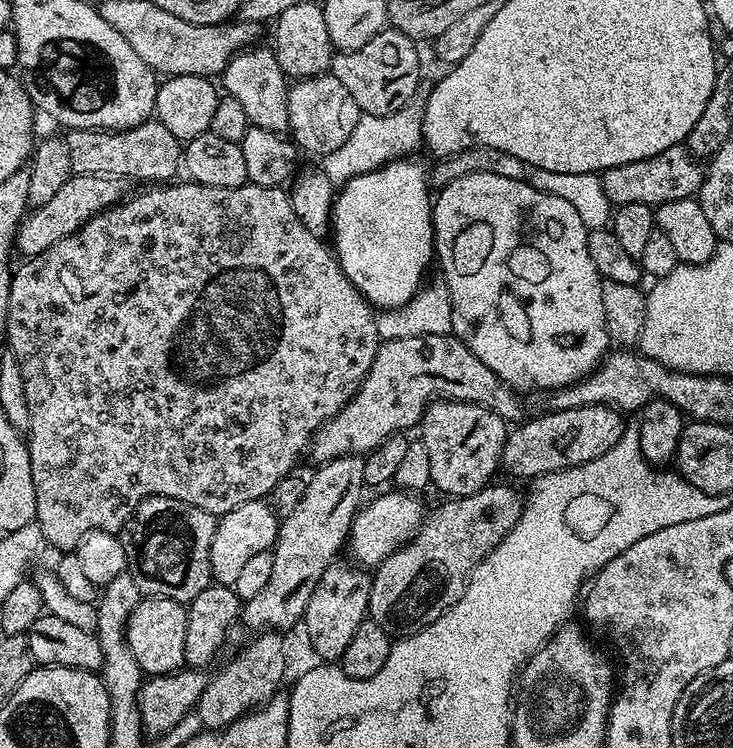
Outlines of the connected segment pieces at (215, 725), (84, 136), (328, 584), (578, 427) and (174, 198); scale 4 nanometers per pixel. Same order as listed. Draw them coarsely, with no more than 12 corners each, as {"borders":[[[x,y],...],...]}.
{"borders":[[[264,630],[202,690],[205,729],[281,691],[284,640]],[[155,118],[118,132],[73,128],[76,174],[168,182],[182,142]],[[333,562],[304,611],[308,640],[338,662],[368,616],[372,577]],[[606,404],[544,410],[511,429],[512,476],[602,458],[625,417]],[[283,187],[12,273],[45,541],[268,498],[377,313]]]}

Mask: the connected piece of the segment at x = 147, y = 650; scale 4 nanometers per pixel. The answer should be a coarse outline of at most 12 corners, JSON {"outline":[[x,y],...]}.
{"outline":[[144,596],[126,642],[145,677],[185,667],[185,605]]}

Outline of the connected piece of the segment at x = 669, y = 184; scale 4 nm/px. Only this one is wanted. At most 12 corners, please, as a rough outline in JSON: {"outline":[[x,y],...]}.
{"outline":[[684,144],[606,168],[614,206],[695,197],[705,169]]}

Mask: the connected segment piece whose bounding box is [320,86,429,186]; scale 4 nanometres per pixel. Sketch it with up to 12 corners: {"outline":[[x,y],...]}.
{"outline":[[429,89],[388,115],[361,113],[321,161],[333,186],[423,145]]}

